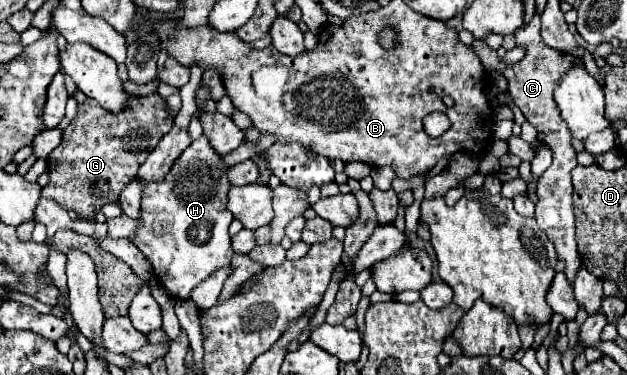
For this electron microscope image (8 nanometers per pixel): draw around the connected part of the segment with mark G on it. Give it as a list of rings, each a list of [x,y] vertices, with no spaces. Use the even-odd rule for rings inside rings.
[[[158,94],[134,98],[120,114],[108,114],[102,110],[102,106],[98,106],[98,102],[86,98],[82,104],[78,104],[76,118],[64,130],[62,144],[48,158],[50,182],[42,188],[42,196],[58,202],[64,210],[74,210],[80,218],[92,218],[102,210],[104,204],[118,202],[124,186],[138,174],[138,168],[146,162],[148,154],[156,148],[158,140],[172,128],[172,124],[174,120],[166,112],[164,98]]]

